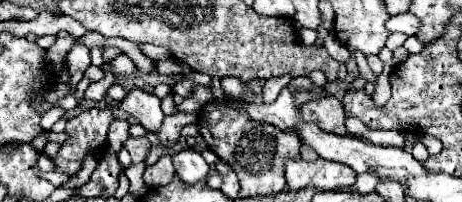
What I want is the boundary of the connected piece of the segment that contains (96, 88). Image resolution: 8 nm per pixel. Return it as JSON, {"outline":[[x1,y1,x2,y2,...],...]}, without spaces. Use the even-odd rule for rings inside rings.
{"outline":[[105,73,105,77,107,77,107,79,103,79,103,81,99,81,99,83,91,83,91,85,87,87,85,95,91,97,91,99,95,99,95,101,105,99,105,97,107,97,107,87,113,83,113,75,111,75,111,73]]}

